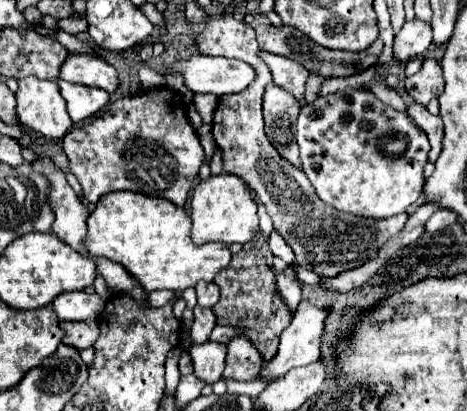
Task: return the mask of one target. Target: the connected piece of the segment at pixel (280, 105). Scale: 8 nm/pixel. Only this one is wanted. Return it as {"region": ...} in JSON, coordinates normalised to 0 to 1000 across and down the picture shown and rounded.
{"region":[[[585,200],[572,204],[563,234],[567,326],[606,384],[645,409],[632,350],[632,292],[640,282],[640,263],[645,258],[632,234],[623,234],[623,224],[597,214]]]}

